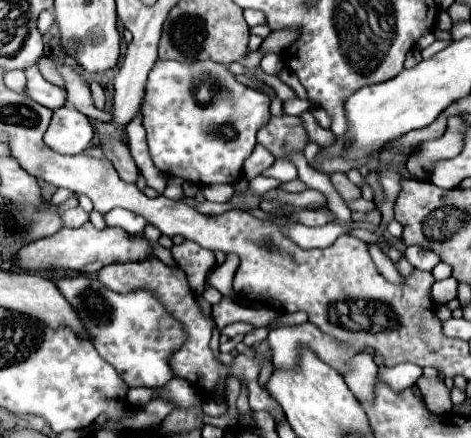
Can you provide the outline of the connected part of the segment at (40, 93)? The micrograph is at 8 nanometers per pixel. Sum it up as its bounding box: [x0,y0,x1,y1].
[25,65,67,109]

